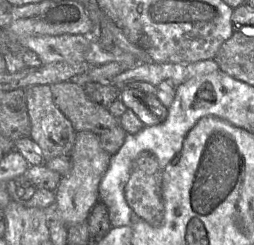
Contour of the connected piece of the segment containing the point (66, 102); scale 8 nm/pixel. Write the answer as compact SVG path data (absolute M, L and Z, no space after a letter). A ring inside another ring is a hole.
M72 81L51 85L53 100L62 113L71 121L74 130L90 131L100 135L104 130L120 124L108 108L93 102L86 94L83 85Z

